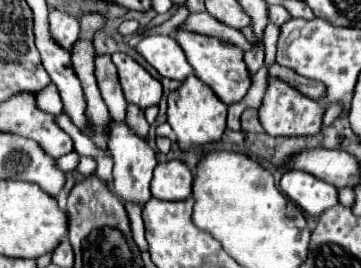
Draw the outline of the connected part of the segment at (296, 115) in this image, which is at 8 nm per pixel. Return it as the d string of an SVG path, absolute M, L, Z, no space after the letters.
M272 79L268 83L262 107L260 111L260 123L264 127L264 131L272 137L294 137L294 135L318 135L322 129L322 115L324 109L322 105L318 105L318 101L312 101L308 97L304 97L300 91L296 91L294 87L286 85L280 79Z

